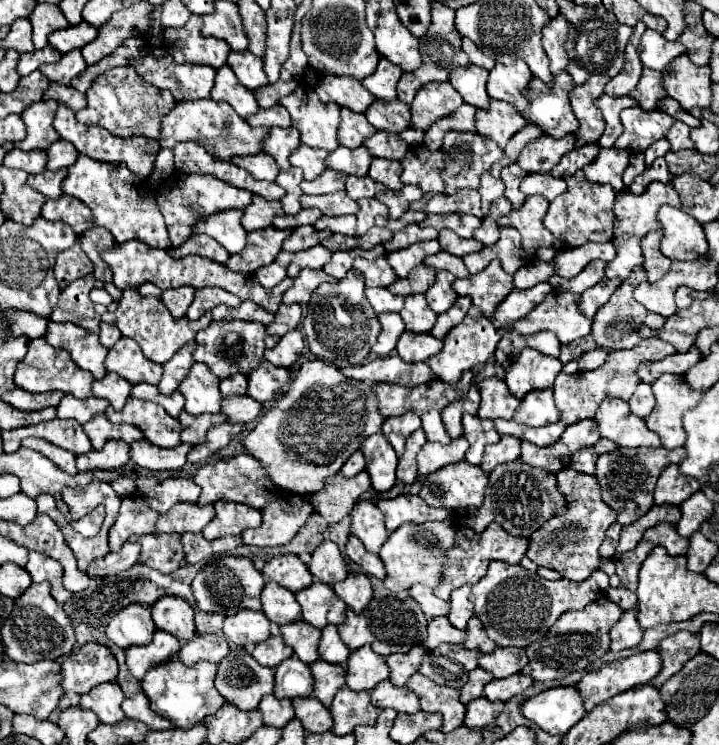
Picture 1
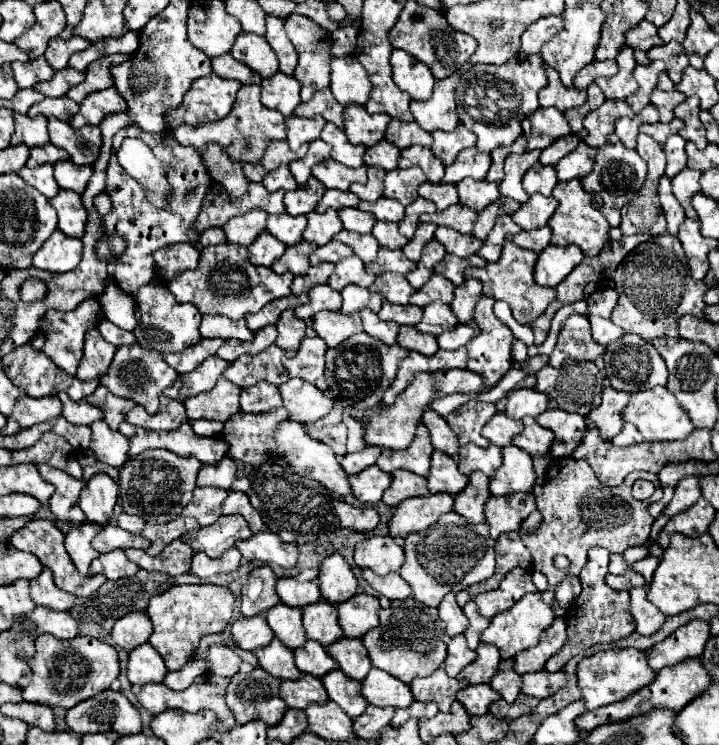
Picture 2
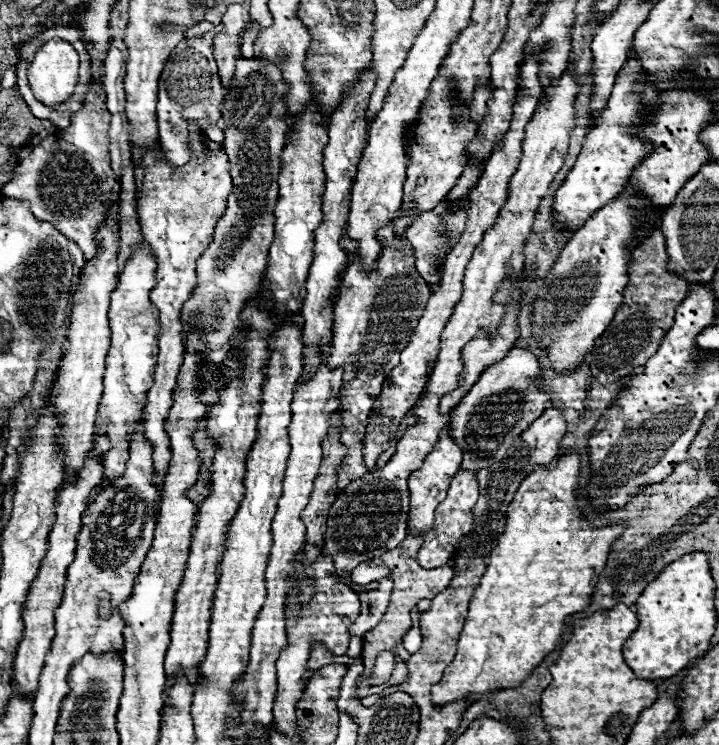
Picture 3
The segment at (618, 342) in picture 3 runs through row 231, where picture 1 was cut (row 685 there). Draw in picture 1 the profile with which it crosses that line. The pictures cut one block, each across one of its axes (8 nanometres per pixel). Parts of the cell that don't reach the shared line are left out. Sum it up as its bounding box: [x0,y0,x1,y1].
[652,632,700,688]

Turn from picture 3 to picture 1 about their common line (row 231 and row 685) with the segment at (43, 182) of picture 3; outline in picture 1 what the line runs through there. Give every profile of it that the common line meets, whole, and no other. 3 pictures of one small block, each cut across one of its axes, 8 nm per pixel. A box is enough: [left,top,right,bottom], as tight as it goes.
[60,642,118,694]

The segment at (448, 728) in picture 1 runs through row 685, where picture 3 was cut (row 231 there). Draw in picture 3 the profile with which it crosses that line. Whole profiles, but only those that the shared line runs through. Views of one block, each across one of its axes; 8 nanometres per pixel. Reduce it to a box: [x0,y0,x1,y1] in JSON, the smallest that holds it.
[406,204,448,290]

